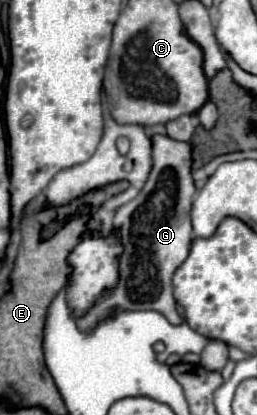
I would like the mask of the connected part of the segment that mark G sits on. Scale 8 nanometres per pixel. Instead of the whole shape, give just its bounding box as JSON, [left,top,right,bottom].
[78,136,196,328]

